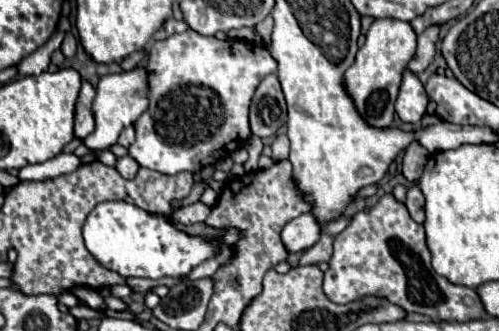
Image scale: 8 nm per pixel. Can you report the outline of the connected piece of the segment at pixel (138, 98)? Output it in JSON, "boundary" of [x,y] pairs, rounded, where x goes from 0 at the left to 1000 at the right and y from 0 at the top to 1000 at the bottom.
{"boundary":[[[269,205],[261,218],[240,224],[216,224],[200,236],[200,254],[192,260],[192,296],[184,308],[184,344],[188,344],[188,399],[168,417],[168,435],[188,453],[216,453],[236,429],[240,399],[269,375],[277,350],[297,326],[297,290],[293,290],[293,211]]]}

